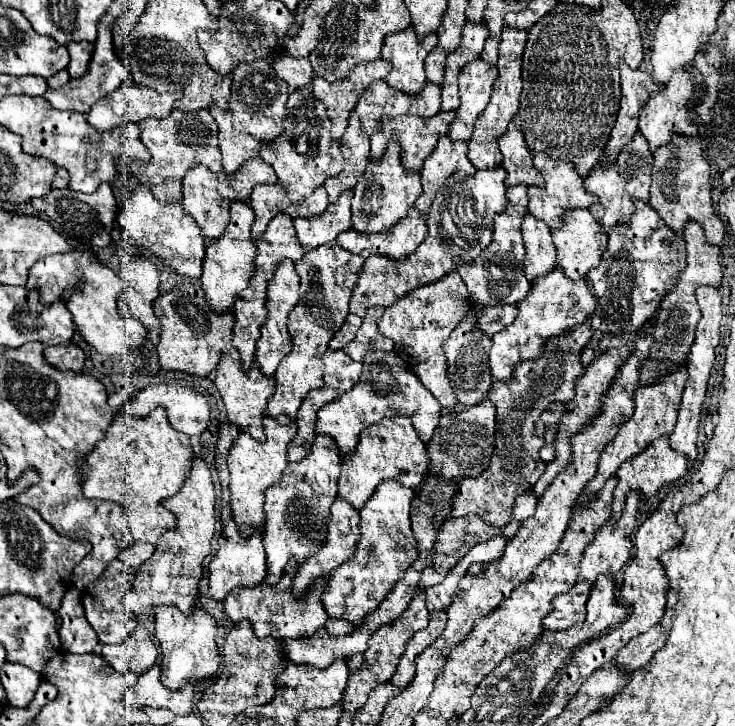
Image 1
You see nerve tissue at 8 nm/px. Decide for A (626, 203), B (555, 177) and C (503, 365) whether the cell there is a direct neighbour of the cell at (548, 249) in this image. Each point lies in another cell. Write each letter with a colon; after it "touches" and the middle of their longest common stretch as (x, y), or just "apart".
A: apart
B: touches (539, 219)
C: touches (543, 275)

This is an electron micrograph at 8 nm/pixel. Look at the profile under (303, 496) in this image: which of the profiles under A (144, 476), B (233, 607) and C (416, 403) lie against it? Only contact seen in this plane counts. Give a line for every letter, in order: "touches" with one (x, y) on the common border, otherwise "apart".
A: apart
B: touches (281, 576)
C: touches (332, 442)

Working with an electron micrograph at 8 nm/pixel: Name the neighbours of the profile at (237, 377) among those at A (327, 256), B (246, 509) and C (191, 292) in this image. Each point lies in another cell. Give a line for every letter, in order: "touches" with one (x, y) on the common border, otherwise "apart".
A: touches (271, 396)
B: touches (263, 431)
C: touches (219, 362)

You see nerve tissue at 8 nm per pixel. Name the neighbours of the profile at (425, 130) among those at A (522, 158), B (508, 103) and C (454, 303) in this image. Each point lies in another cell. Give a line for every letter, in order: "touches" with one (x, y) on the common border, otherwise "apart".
A: apart
B: apart
C: apart

